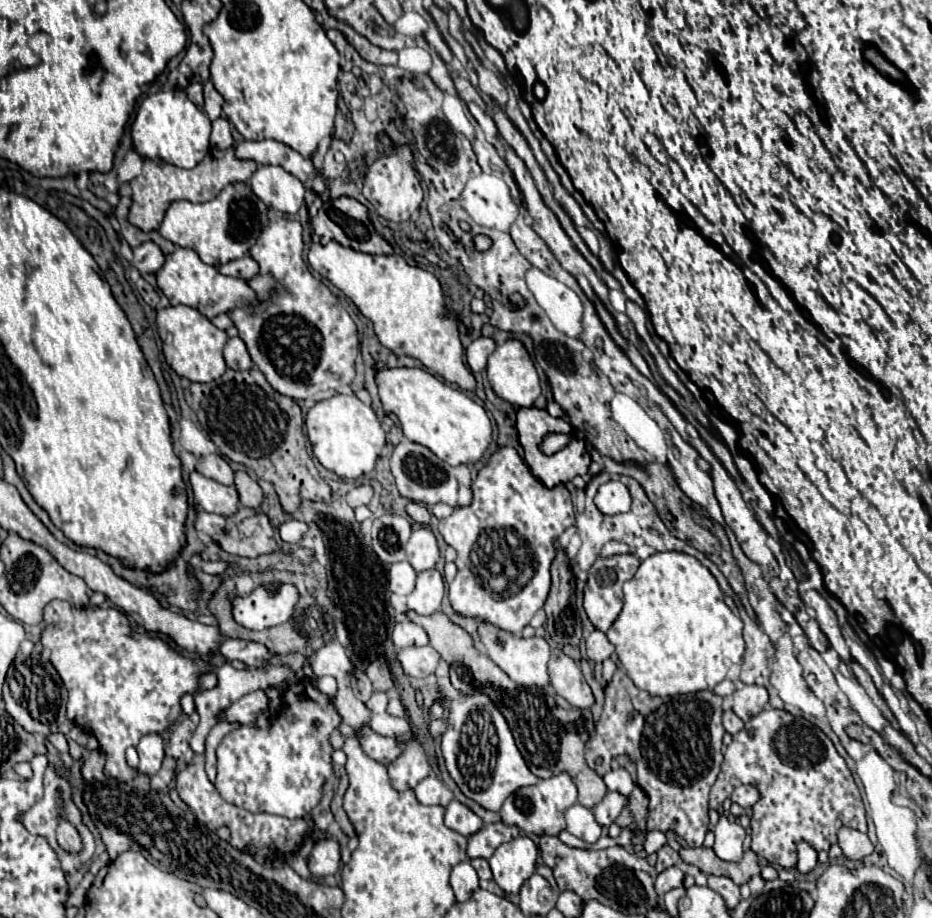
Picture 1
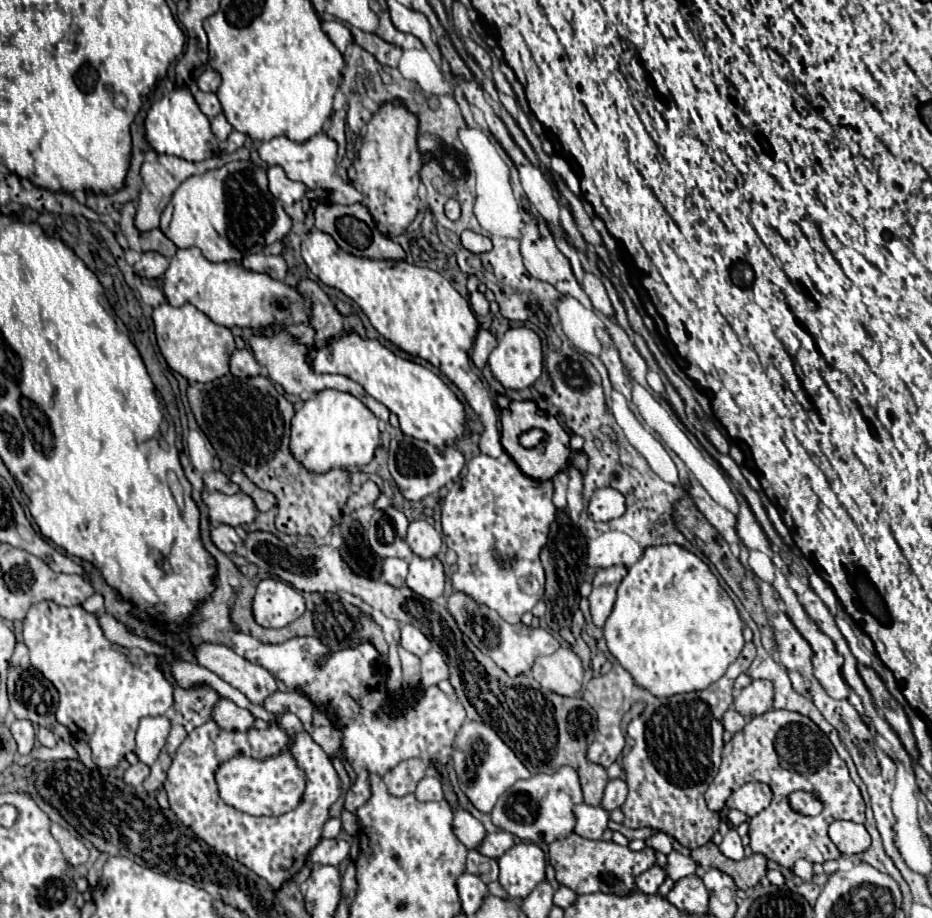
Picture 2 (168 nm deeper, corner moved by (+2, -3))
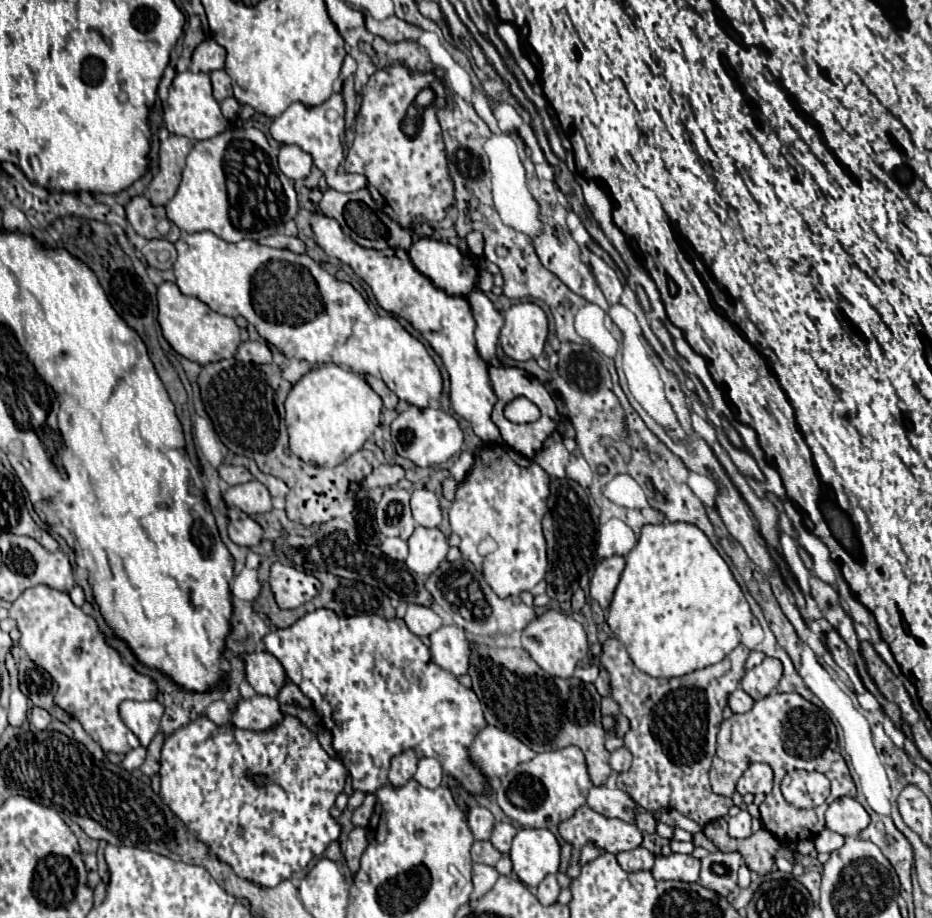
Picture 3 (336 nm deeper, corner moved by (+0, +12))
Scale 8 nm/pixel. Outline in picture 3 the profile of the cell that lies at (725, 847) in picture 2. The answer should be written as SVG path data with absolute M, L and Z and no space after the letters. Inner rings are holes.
M742 810L740 814L732 816L728 820L728 826L730 826L728 832L730 832L730 836L734 836L734 838L746 838L746 836L750 836L752 834L750 822L752 822L752 816L748 814L748 810Z

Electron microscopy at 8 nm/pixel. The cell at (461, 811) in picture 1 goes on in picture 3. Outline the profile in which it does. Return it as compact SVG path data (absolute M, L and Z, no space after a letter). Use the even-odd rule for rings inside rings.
M476 806L468 812L468 824L470 824L470 830L476 840L488 840L492 834L492 828L494 828L494 816L490 810Z

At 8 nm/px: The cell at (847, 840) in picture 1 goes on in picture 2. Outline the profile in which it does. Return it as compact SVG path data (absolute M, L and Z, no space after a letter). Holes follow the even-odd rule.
M834 821L828 829L830 839L842 855L860 855L870 847L870 835L864 825L852 821Z

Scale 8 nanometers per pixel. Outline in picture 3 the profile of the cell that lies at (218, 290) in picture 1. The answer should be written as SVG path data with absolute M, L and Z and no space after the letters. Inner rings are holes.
M184 232L176 242L176 250L178 260L174 264L174 274L176 284L184 296L198 298L218 314L232 318L244 316L258 330L260 338L276 346L284 356L306 360L308 364L338 364L350 368L356 374L382 378L400 400L406 400L418 408L426 408L438 402L442 376L424 344L406 332L394 316L374 314L362 294L350 282L334 278L308 254L294 254L290 250L262 246L254 240L240 240L232 244L214 232Z

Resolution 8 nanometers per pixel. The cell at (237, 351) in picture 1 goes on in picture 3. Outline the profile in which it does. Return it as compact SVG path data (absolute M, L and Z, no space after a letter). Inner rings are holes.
M248 340L237 348L235 358L244 363L272 364L272 352L266 342Z

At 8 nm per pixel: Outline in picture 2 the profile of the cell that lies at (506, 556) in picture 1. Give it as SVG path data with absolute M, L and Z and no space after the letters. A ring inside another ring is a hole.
M508 453L500 457L478 455L468 463L466 477L450 485L442 505L442 533L444 541L458 555L458 571L452 575L452 589L466 593L478 605L486 605L496 611L506 623L518 625L522 615L544 597L544 569L540 563L540 551L548 541L548 529L556 519L558 509L552 503L552 481L536 481L526 477Z

